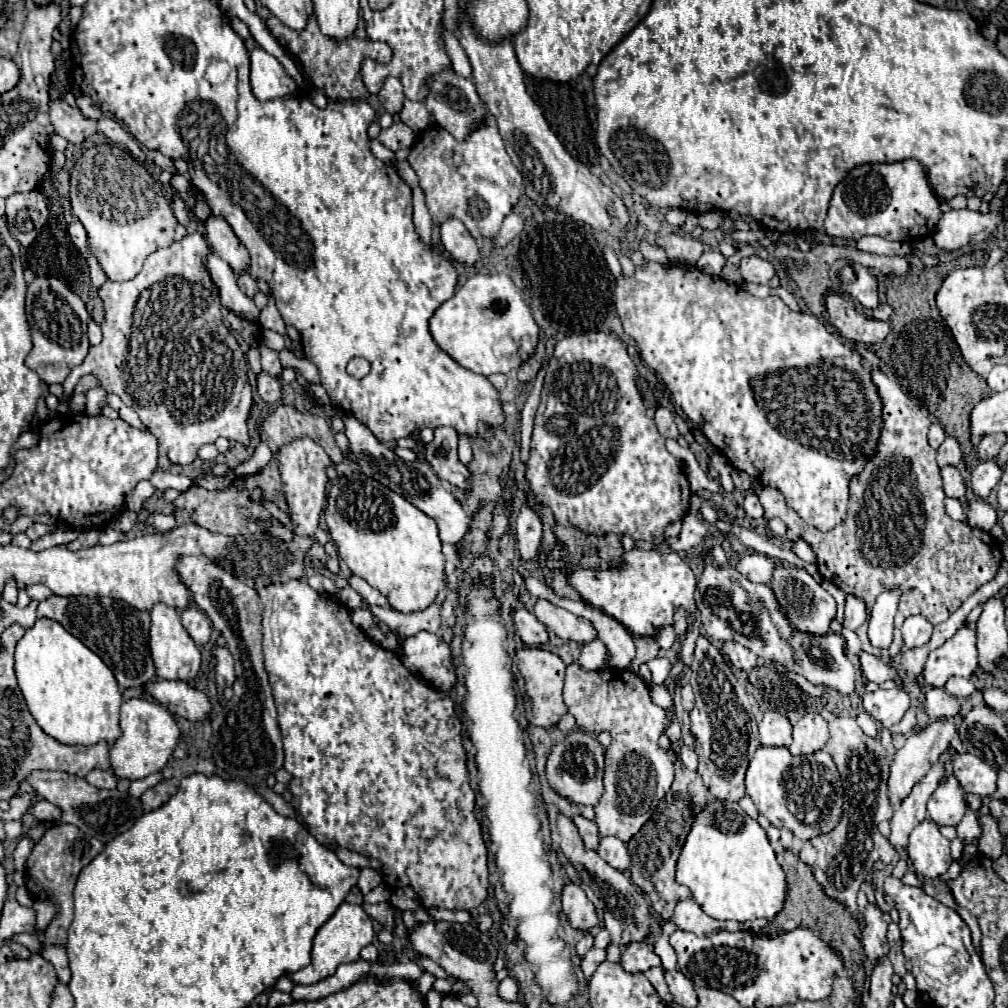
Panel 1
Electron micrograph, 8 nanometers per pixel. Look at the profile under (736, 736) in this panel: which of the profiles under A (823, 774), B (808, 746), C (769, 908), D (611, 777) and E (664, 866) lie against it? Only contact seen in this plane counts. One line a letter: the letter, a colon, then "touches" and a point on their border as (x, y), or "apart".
A: touches (745, 774)
B: apart
C: touches (723, 800)
D: apart
E: touches (704, 784)

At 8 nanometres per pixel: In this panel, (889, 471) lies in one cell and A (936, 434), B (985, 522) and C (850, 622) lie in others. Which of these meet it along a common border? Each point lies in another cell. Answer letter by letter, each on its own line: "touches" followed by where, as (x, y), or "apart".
A: touches (927, 437)
B: touches (977, 527)
C: touches (864, 606)

